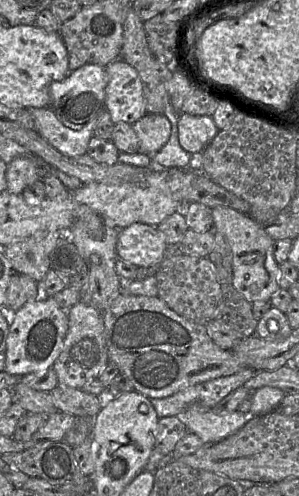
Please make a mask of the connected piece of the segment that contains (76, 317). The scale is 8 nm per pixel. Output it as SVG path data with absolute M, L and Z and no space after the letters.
M82 301L77 302L67 310L68 330L63 341L62 351L54 362L58 385L82 389L89 381L97 379L105 369L108 354L104 338L104 324L102 314L95 308Z

